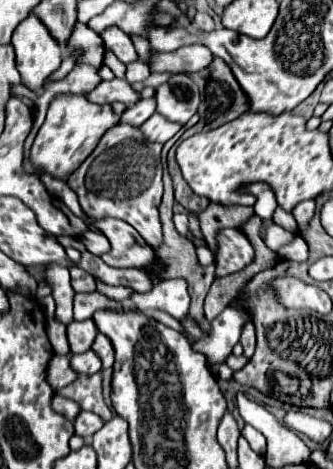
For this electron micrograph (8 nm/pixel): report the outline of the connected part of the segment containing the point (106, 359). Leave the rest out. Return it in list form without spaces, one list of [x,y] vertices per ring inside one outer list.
[[[99,333],[99,335],[95,337],[93,345],[91,345],[91,351],[97,353],[97,357],[101,359],[105,371],[111,369],[111,365],[113,365],[113,349],[111,349],[111,343],[107,343],[107,337],[103,337],[103,335]]]

